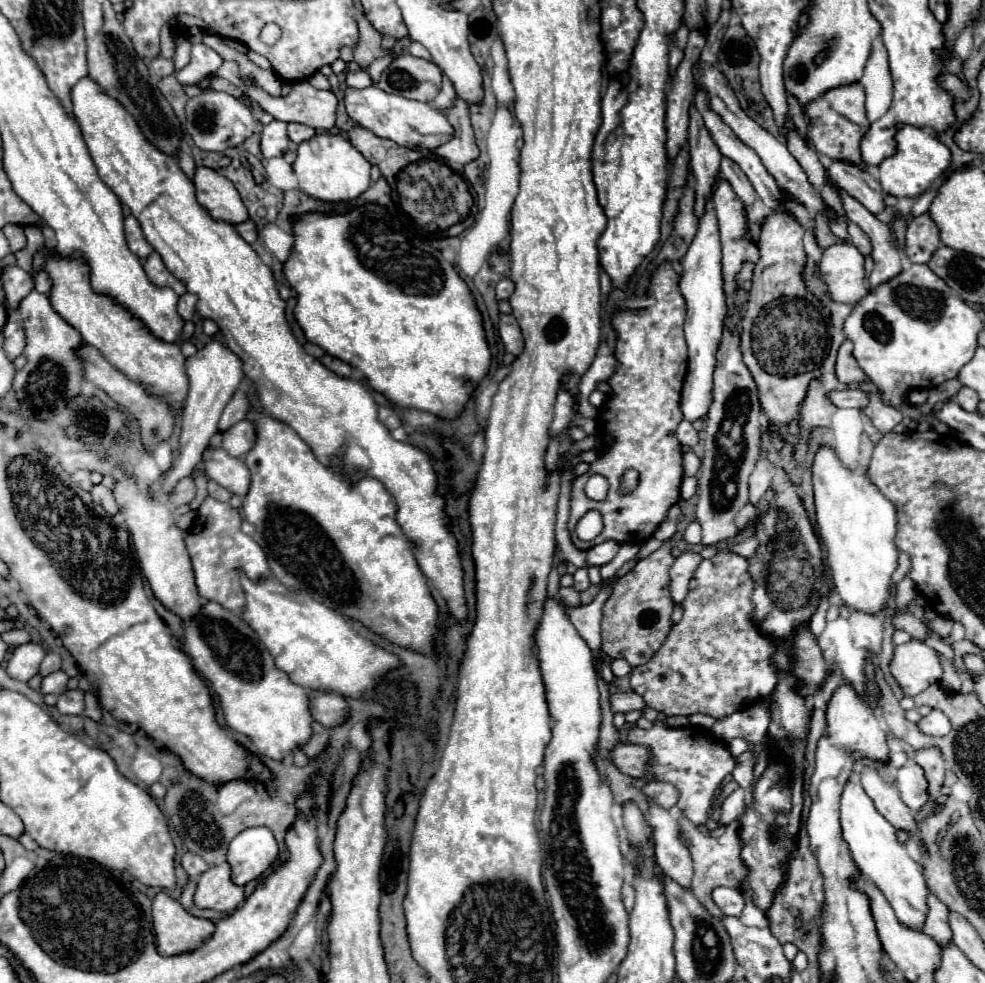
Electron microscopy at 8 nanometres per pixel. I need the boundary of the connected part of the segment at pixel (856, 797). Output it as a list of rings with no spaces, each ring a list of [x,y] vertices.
[[[848,779],[848,783],[844,785],[844,793],[840,799],[840,827],[842,827],[842,839],[848,843],[856,867],[870,881],[874,881],[876,887],[884,893],[898,921],[908,927],[922,929],[928,911],[926,907],[928,889],[922,875],[922,865],[910,859],[906,847],[896,841],[896,829],[884,815],[878,813],[874,801],[866,795],[858,779]]]

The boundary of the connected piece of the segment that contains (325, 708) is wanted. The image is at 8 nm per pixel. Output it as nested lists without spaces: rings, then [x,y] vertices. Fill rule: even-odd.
[[[314,691],[310,695],[310,713],[312,717],[322,723],[324,727],[334,727],[344,721],[348,707],[342,695],[328,693],[328,691]]]

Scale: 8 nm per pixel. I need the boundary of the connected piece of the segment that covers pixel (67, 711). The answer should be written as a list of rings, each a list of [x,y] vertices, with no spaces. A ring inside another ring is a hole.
[[[74,689],[74,691],[64,691],[58,695],[56,709],[64,715],[82,715],[84,711],[84,691]]]

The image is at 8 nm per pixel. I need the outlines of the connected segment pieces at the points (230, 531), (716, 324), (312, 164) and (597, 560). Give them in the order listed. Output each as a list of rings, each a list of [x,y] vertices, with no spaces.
[[[206,497],[194,521],[194,525],[200,525],[194,529],[200,529],[200,531],[190,531],[186,535],[186,549],[190,553],[198,595],[204,601],[214,599],[216,603],[222,603],[222,607],[230,611],[238,611],[244,607],[244,595],[238,583],[238,573],[236,573],[238,569],[244,569],[244,573],[250,579],[262,579],[266,575],[272,575],[262,547],[258,547],[258,543],[254,543],[250,535],[244,535],[240,531],[240,523],[242,519],[236,509],[232,509],[228,503]]]
[[[708,201],[706,215],[698,223],[698,233],[688,247],[682,259],[682,279],[680,291],[686,299],[686,343],[688,343],[688,373],[682,387],[680,409],[686,421],[704,419],[710,403],[712,403],[712,389],[714,389],[714,367],[716,367],[716,351],[722,341],[724,331],[724,317],[726,317],[726,297],[722,289],[722,271],[720,271],[720,237],[718,237],[718,223],[714,215],[714,203]]]
[[[316,133],[312,139],[298,143],[298,155],[294,161],[294,171],[298,175],[298,187],[306,195],[312,195],[322,201],[352,201],[368,189],[370,181],[370,163],[364,155],[340,133]]]
[[[606,541],[606,543],[600,543],[600,545],[592,547],[592,549],[588,549],[588,551],[586,551],[586,553],[588,553],[586,567],[592,567],[592,565],[602,567],[602,565],[610,563],[610,561],[614,559],[614,555],[618,553],[618,549],[620,549],[620,545],[614,543],[614,541]]]

